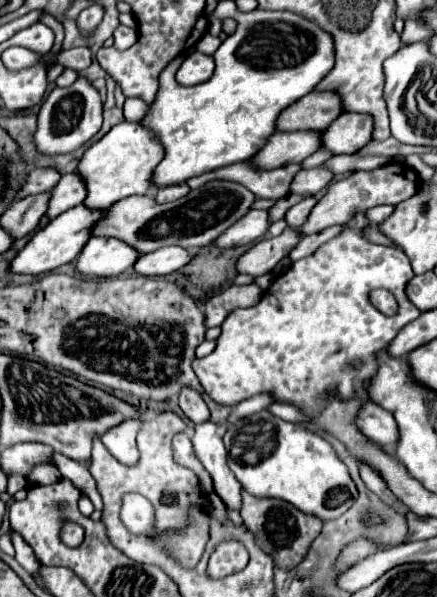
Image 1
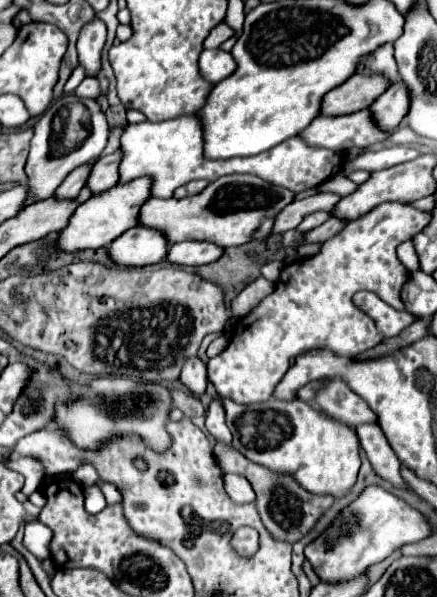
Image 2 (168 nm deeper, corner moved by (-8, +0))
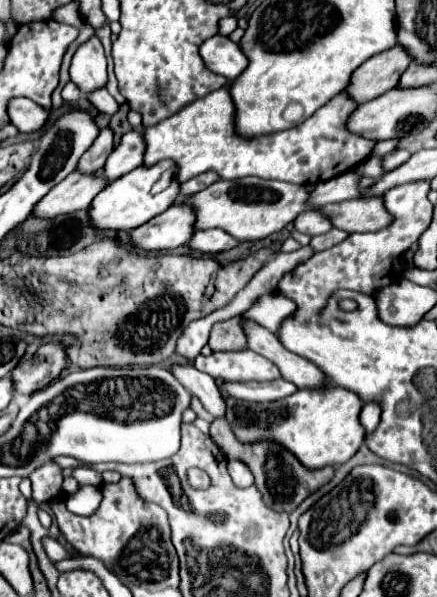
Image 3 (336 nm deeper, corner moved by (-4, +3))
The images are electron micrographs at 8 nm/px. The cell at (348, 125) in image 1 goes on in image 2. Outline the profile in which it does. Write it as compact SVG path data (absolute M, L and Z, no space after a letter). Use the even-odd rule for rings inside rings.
M398 78L398 82L392 84L370 108L372 112L376 112L376 122L380 122L382 128L398 128L398 124L404 122L410 108L406 84Z

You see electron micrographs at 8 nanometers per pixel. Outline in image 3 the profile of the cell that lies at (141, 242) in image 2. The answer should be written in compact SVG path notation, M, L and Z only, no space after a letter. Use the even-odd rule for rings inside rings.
M172 205L148 223L130 231L132 245L144 251L168 251L184 245L194 229L194 215L186 205Z

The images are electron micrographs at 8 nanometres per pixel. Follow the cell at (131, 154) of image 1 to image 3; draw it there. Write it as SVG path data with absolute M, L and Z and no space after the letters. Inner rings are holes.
M226 85L198 99L196 103L186 105L186 109L180 109L180 113L174 113L152 127L142 127L140 133L144 135L146 143L144 165L150 167L162 159L172 159L178 167L174 177L180 183L204 171L216 171L222 179L256 175L260 179L316 185L318 181L328 181L350 171L370 155L374 141L348 133L344 127L354 109L356 103L346 97L346 93L340 93L298 127L248 141L234 133L234 103Z

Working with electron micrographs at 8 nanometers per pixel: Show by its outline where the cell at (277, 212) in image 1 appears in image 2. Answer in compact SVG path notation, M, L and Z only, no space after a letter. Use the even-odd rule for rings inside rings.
M336 174L332 180L326 180L324 184L320 184L320 190L322 190L322 192L336 192L336 194L340 194L340 196L352 194L356 188L358 188L358 186L356 186L352 180L348 180L346 176L342 176L342 174Z

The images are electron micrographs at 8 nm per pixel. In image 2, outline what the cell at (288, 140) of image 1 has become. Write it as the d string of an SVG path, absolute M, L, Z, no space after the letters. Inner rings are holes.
M366 108L346 116L318 116L300 136L304 136L308 144L318 144L320 148L350 150L386 142L390 132L380 130L372 118L372 112Z

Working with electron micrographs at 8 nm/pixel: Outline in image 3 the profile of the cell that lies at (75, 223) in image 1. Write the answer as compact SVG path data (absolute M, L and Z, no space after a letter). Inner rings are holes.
M160 161L152 167L138 167L126 175L122 175L120 179L108 183L94 199L92 199L92 205L88 207L88 217L92 217L92 225L96 225L96 229L124 229L124 231L130 231L146 221L150 221L152 217L160 215L162 211L166 211L178 197L178 181L172 181L172 185L168 185L162 193L158 195L152 195L150 189L152 185L156 183L156 179L168 169L172 167L174 163L172 161Z

